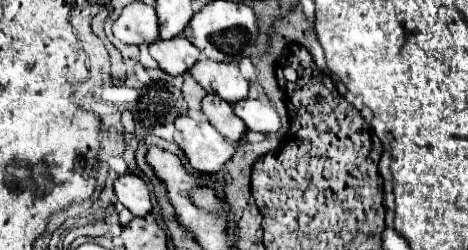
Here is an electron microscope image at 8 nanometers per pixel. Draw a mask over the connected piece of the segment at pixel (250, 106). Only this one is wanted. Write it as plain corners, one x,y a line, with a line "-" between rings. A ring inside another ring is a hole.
244,99
244,101
236,101
236,105
232,105
232,109
250,131
276,133
280,129
280,117
268,101

